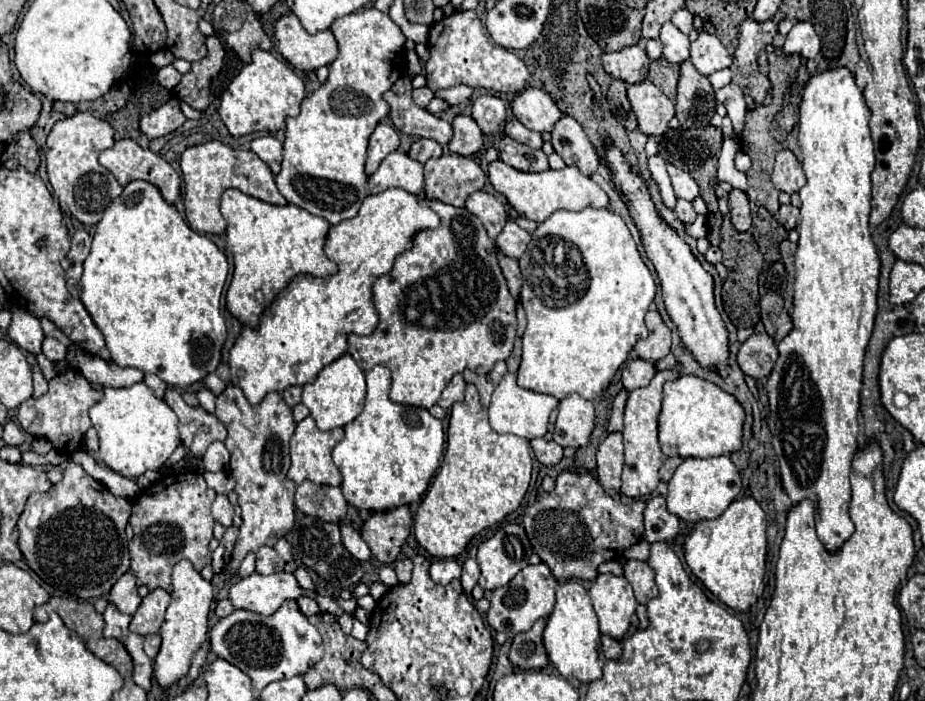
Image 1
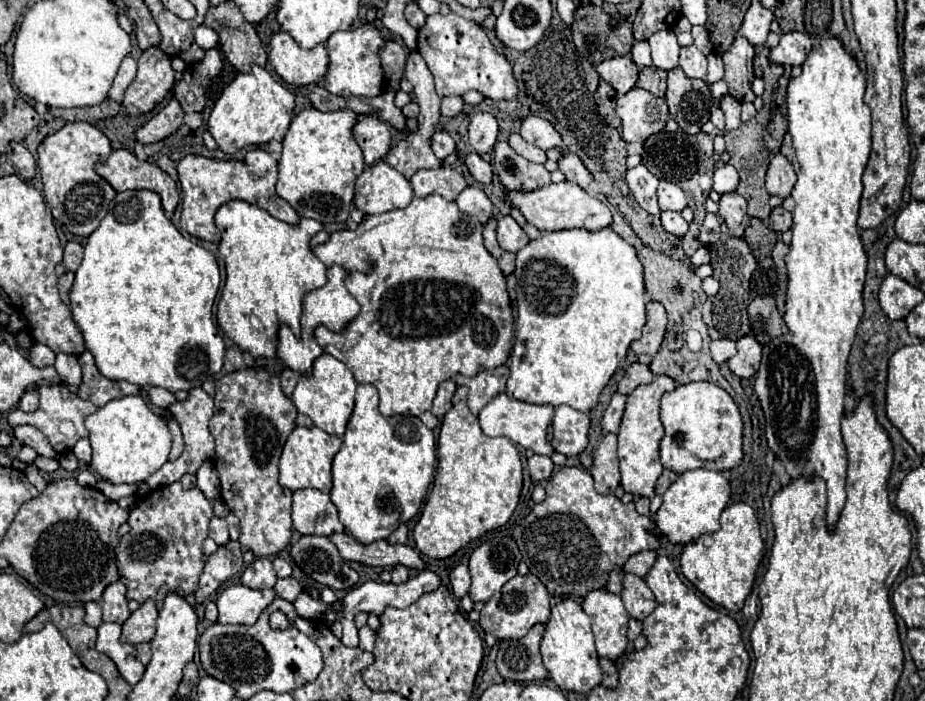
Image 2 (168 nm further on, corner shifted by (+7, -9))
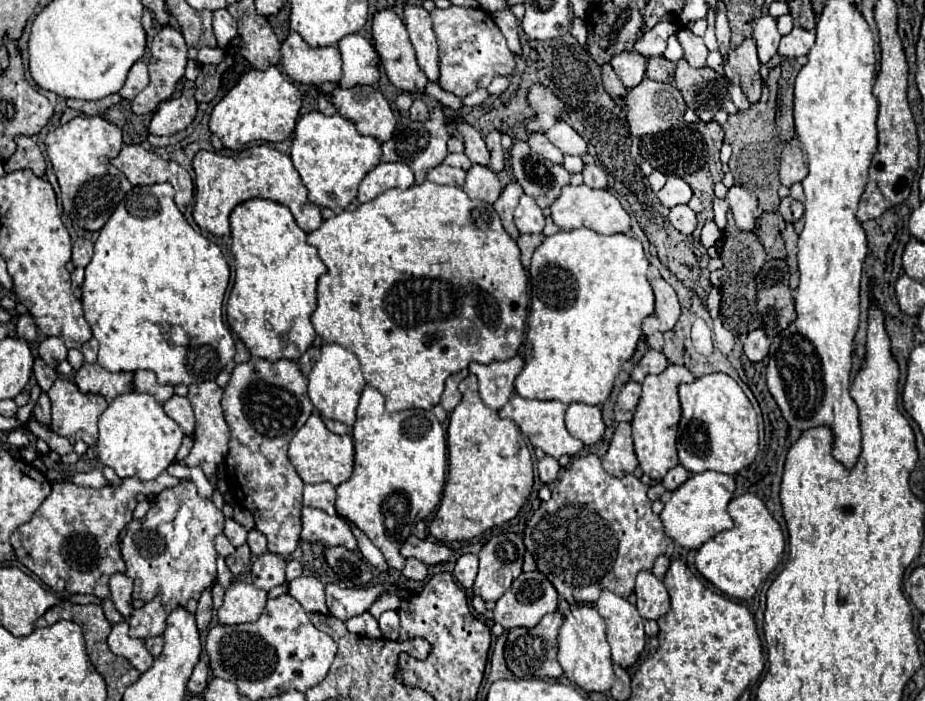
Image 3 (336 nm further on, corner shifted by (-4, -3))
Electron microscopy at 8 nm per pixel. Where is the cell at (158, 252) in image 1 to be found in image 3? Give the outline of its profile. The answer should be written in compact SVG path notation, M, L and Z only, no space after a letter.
M168 182L134 186L102 226L82 284L84 316L100 342L98 364L110 372L152 370L160 384L172 386L216 380L234 358L232 332L222 313L229 278L222 250L186 222L174 204L174 188Z

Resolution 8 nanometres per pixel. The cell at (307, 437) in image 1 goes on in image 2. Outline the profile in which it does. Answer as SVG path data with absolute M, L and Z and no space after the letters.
M297 426L285 446L283 446L283 454L279 460L279 484L289 488L289 490L301 490L301 488L317 488L321 492L331 492L331 462L333 456L339 452L341 448L341 438L339 436L331 436L319 428L303 428Z

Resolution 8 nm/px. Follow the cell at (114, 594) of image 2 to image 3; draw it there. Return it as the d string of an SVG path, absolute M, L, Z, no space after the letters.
M114 574L110 578L110 592L112 592L112 602L116 610L124 616L130 618L134 612L132 608L132 580L126 574Z

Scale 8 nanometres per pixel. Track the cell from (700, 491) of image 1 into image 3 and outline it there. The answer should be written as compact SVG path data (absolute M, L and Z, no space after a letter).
M700 472L692 474L682 486L672 492L672 498L664 504L660 518L664 522L664 532L686 550L698 550L706 540L732 526L732 518L726 512L728 502L736 490L736 482L730 474L720 472Z

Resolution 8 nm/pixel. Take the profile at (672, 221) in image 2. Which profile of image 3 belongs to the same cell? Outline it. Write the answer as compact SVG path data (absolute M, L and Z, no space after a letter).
M674 206L674 208L670 208L668 218L670 218L670 224L678 232L682 232L686 236L690 236L694 232L694 228L696 228L696 214L688 206Z

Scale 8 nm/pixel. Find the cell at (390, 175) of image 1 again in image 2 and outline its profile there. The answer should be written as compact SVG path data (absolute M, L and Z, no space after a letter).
M375 162L357 178L353 204L365 214L381 214L407 208L411 198L413 190L409 180L387 162Z

